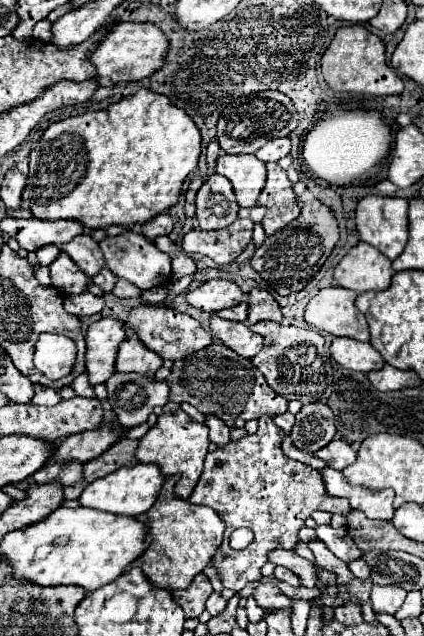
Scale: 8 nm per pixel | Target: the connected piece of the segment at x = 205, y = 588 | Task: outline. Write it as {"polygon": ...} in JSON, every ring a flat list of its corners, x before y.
{"polygon":[[198,574,188,588,184,590,172,590,172,598,174,602,178,602,178,606,182,606,186,618,198,618,204,612,204,604,206,598,212,594,212,586,210,580,204,574]]}

